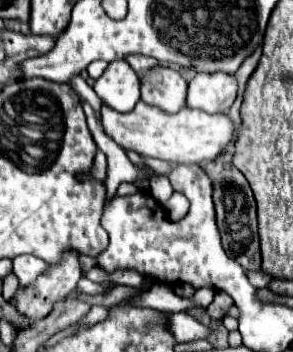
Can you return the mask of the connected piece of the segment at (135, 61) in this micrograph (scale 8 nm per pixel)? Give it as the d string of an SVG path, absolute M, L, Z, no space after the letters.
M131 54L131 56L127 56L125 60L129 62L129 66L131 66L139 76L141 76L145 70L149 70L149 68L153 68L153 66L159 64L155 58L149 58L149 56L143 56L143 54Z

